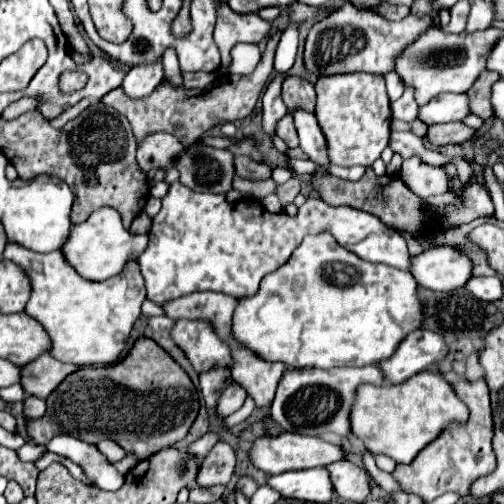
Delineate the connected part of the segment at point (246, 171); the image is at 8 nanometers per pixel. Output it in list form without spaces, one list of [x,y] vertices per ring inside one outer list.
[[[246,155],[234,157],[234,169],[244,179],[268,179],[272,175],[272,167],[266,163],[258,163]]]

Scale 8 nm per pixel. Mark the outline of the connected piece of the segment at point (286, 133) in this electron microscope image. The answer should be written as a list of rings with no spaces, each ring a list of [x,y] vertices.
[[[284,115],[284,117],[276,123],[276,135],[278,135],[284,143],[298,143],[298,133],[296,133],[296,127],[292,125],[292,115]]]

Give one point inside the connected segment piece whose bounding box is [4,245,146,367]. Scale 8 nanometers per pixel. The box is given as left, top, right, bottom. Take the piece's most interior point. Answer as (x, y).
(88, 323)

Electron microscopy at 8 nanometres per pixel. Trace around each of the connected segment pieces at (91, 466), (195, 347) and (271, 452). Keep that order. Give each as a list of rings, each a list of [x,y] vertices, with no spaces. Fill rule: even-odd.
[[[56,435],[46,443],[46,451],[70,457],[74,463],[82,465],[86,475],[96,481],[96,487],[104,491],[118,491],[124,485],[124,475],[120,475],[94,445],[68,435]]]
[[[178,319],[170,335],[172,341],[184,351],[196,373],[206,373],[214,367],[232,369],[234,359],[230,345],[218,337],[208,319]]]
[[[280,433],[280,435],[262,435],[256,437],[252,447],[250,447],[250,463],[268,473],[268,475],[276,475],[276,473],[284,473],[284,471],[292,471],[292,469],[310,469],[310,467],[324,467],[332,461],[340,461],[344,459],[344,453],[338,445],[332,445],[328,441],[322,441],[320,437],[304,437],[300,433]]]

